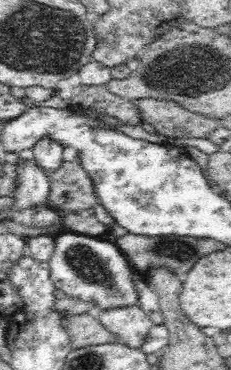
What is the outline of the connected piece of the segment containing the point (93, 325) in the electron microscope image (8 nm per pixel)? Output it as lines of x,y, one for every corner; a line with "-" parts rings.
94,312
67,315
63,319
64,328
67,328
67,333
70,334
71,348
74,350
77,347
120,342
119,338
106,330

